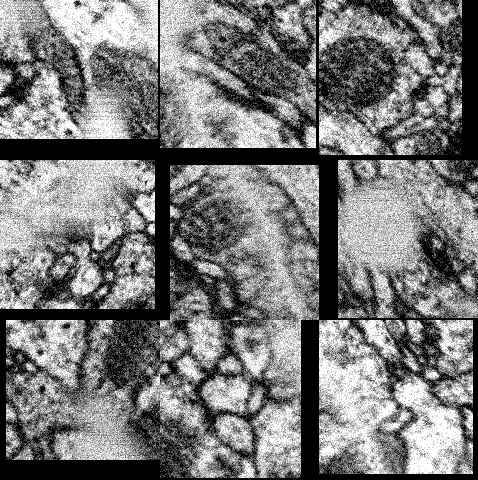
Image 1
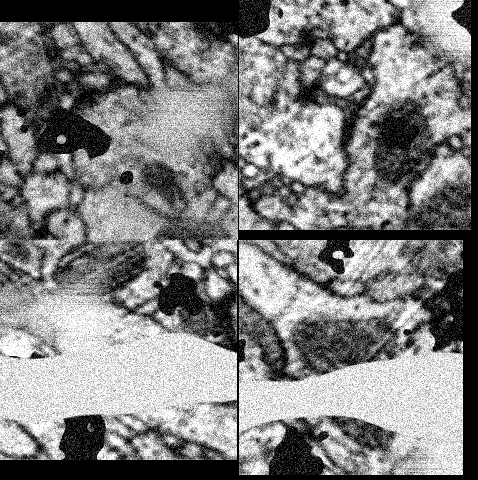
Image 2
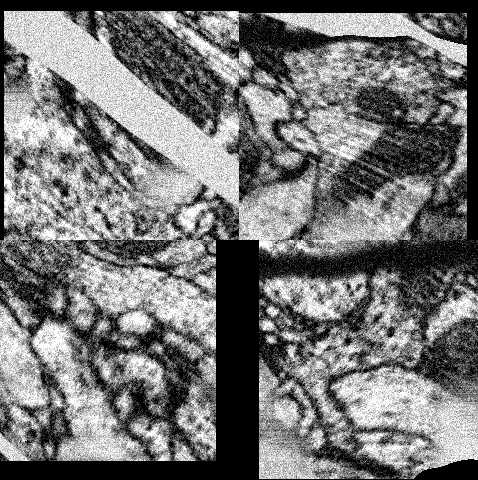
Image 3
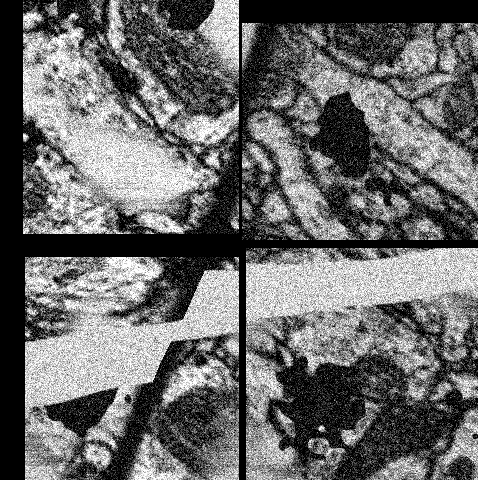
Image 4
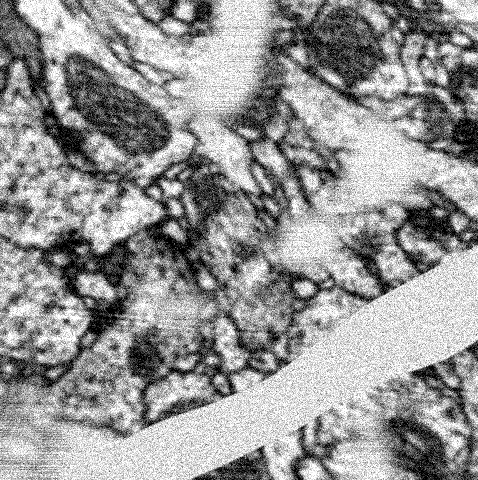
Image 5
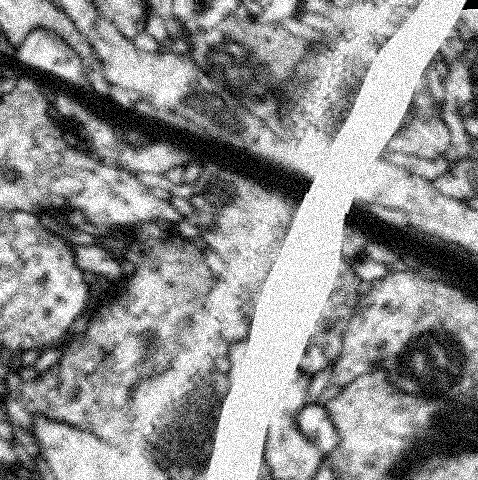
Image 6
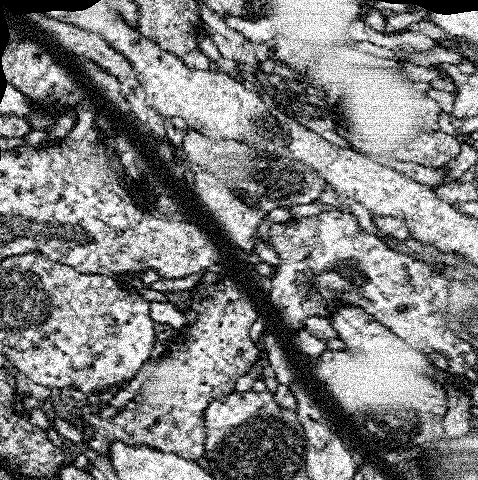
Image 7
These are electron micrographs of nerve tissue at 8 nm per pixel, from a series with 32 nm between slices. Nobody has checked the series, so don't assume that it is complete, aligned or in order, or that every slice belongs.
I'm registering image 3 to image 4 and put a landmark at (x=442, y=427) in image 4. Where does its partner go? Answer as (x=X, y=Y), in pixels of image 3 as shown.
(x=446, y=147)

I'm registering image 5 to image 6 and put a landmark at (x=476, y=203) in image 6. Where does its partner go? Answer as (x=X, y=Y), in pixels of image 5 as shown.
(x=433, y=143)

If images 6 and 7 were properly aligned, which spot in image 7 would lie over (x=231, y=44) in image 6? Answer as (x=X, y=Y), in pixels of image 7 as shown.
(x=280, y=63)

